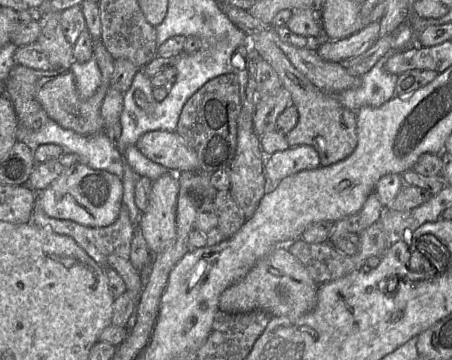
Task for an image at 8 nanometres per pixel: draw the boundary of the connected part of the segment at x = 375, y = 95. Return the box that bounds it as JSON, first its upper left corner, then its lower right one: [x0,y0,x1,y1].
[336,51,398,112]

